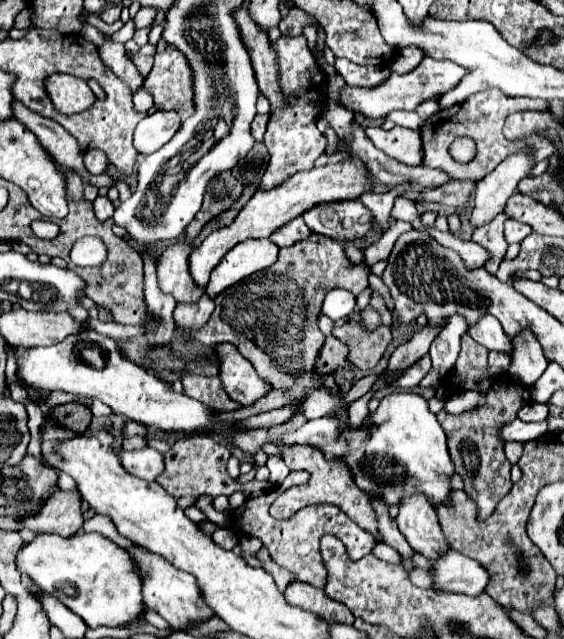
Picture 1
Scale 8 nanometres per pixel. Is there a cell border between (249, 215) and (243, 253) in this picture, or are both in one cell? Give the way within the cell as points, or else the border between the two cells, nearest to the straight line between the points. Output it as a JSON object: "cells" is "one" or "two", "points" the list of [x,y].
{"cells":"two","points":[[205,287],[208,285],[212,270],[216,268],[220,260],[232,248],[236,247],[236,244],[251,239],[269,238]]}

